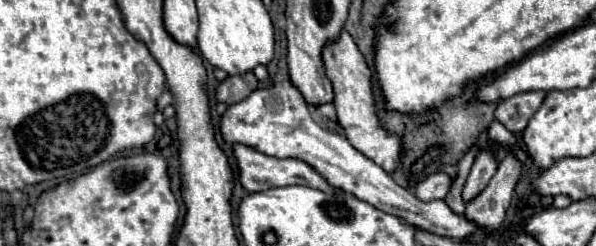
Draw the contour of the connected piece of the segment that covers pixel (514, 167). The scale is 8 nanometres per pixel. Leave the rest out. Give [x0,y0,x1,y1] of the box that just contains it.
[466,152,522,228]

